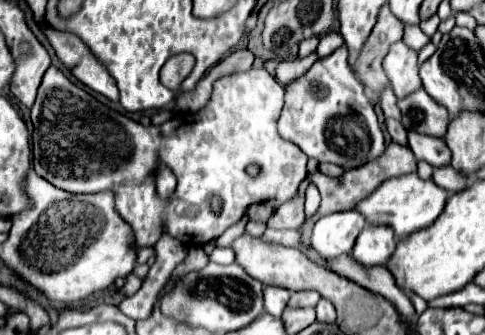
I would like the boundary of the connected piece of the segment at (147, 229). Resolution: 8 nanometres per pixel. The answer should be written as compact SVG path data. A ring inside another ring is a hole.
M50 66L32 106L34 172L56 188L72 194L112 190L115 193L116 212L132 226L138 246L154 246L164 232L174 236L182 244L186 244L186 234L190 238L196 238L196 242L206 244L224 234L224 230L228 230L232 224L242 220L252 204L266 200L278 200L282 204L290 200L296 194L300 182L306 178L308 158L298 146L284 140L276 130L282 104L284 88L276 82L276 78L264 68L250 68L246 72L216 80L208 104L198 114L174 116L162 126L142 126L128 116L114 114L112 108L96 108L94 96L74 86L58 68ZM158 162L170 166L178 180L176 190L168 200L162 200L158 196L155 185L147 185ZM250 164L258 164L260 172L256 176L250 176L246 172L246 166Z

